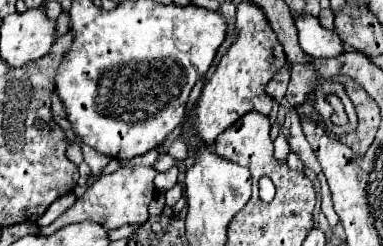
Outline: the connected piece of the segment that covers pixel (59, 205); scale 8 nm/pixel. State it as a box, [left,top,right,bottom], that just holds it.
[37,193,75,227]

